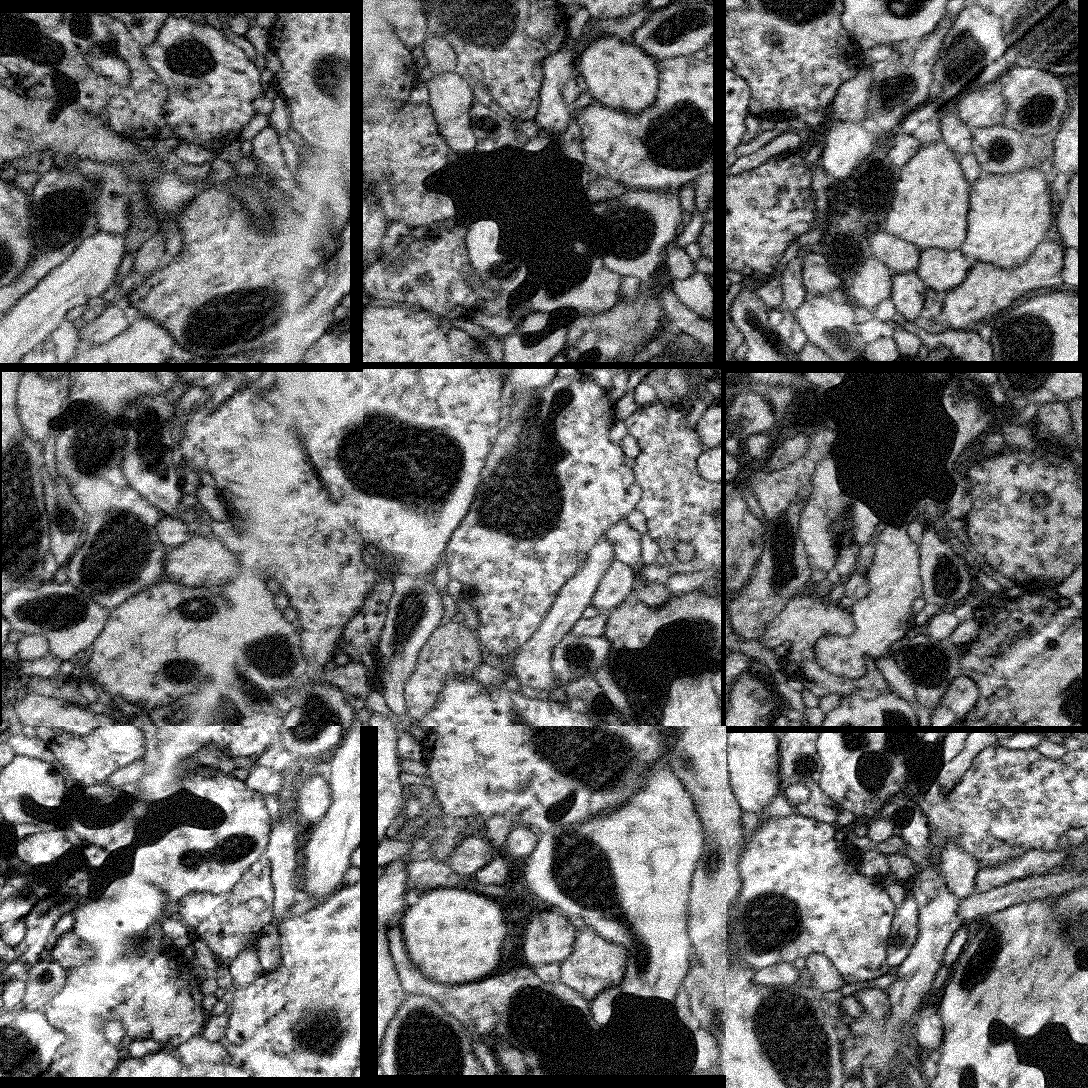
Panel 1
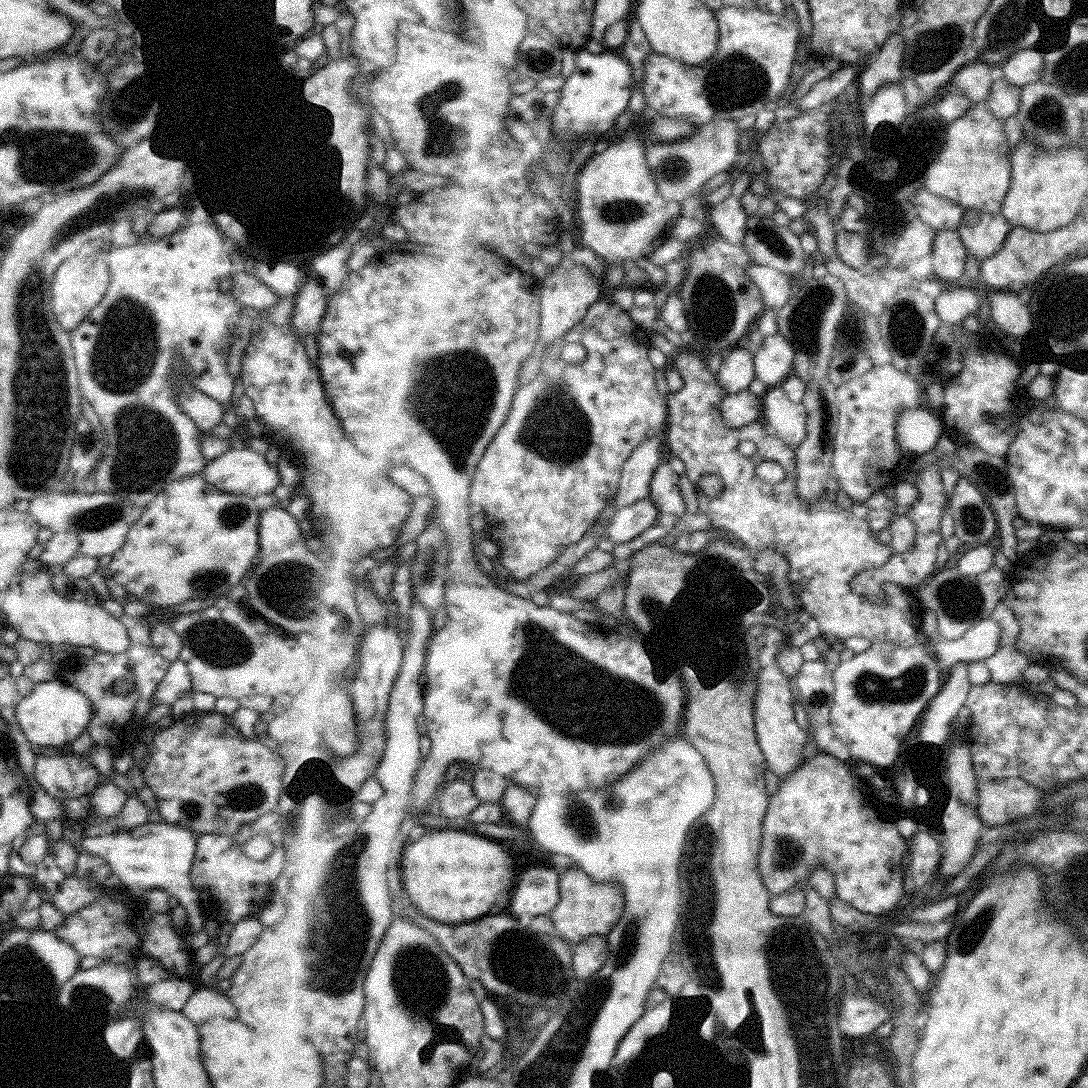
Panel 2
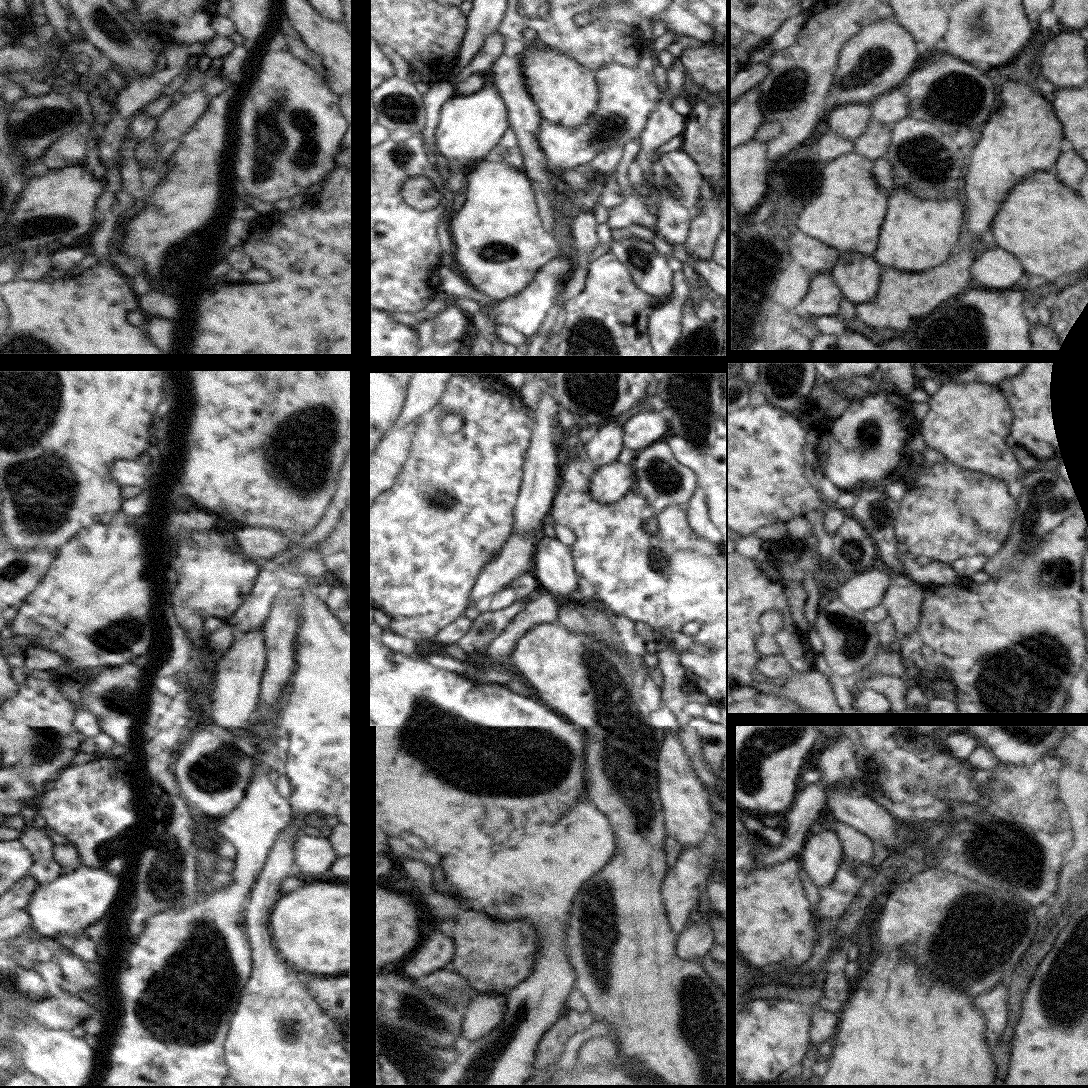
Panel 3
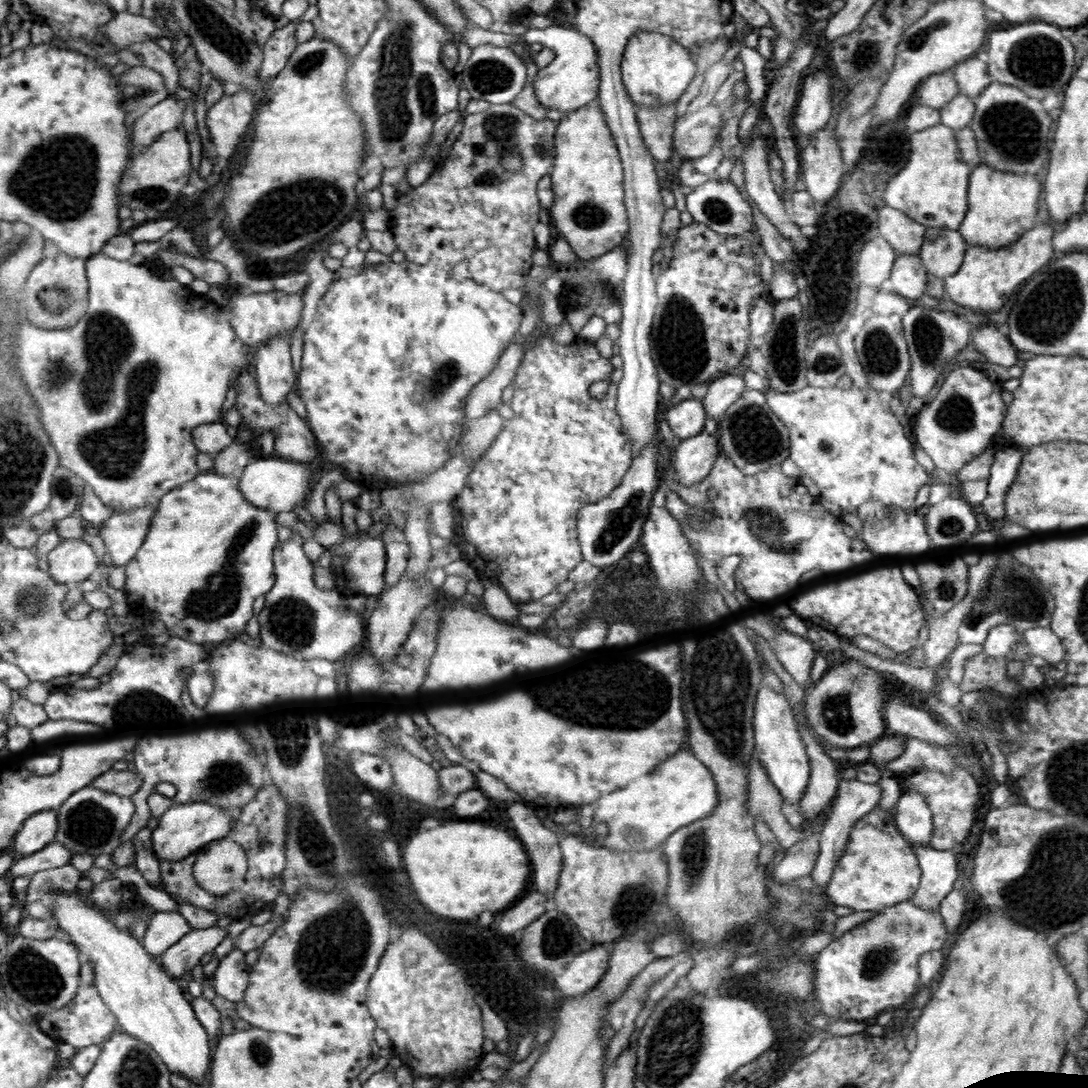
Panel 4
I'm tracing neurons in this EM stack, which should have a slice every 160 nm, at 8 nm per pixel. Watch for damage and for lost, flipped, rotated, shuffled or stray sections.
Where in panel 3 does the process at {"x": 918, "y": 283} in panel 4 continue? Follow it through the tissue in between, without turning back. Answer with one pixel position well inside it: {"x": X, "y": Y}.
{"x": 825, "y": 297}

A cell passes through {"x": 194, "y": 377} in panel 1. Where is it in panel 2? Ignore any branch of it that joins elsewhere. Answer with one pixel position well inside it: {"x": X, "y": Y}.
{"x": 249, "y": 290}

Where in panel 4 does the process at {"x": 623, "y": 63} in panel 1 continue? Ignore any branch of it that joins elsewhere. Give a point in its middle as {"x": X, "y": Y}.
{"x": 657, "y": 69}

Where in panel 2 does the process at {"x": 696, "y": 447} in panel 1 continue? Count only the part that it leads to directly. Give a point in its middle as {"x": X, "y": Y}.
{"x": 768, "y": 517}

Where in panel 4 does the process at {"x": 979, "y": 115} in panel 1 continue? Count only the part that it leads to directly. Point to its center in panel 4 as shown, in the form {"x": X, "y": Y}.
{"x": 972, "y": 77}

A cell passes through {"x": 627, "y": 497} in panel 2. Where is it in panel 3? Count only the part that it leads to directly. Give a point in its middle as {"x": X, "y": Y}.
{"x": 538, "y": 489}

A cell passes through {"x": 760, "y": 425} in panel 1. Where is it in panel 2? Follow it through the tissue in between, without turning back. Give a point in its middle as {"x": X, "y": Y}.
{"x": 774, "y": 362}

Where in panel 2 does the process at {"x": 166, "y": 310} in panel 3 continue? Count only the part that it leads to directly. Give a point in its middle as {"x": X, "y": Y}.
{"x": 285, "y": 278}

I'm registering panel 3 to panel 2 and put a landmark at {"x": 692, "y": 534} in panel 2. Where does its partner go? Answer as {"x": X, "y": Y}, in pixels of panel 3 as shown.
{"x": 574, "y": 595}

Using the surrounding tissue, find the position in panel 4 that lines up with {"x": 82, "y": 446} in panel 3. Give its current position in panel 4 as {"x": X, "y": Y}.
{"x": 159, "y": 413}

